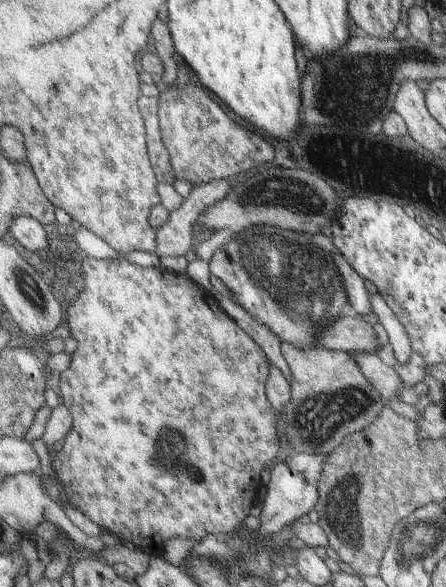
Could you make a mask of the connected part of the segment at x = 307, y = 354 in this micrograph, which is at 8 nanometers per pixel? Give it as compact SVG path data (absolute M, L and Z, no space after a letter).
M281 342L280 350L289 368L290 396L288 402L281 408L281 413L275 416L277 437L279 444L289 447L292 456L306 453L327 457L342 439L350 433L363 429L375 416L378 416L382 408L380 396L371 391L371 387L365 382L365 378L351 359L352 354L314 347L303 349L284 342Z

